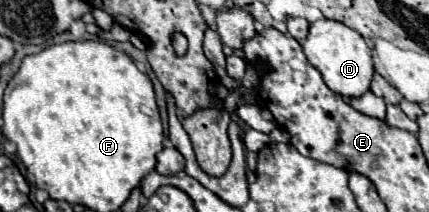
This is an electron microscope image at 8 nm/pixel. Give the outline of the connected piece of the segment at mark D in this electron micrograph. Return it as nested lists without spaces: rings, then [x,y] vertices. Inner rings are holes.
[[[322,18],[314,24],[310,24],[310,32],[308,32],[306,40],[302,42],[302,48],[304,48],[308,62],[316,70],[320,70],[320,74],[330,90],[352,98],[352,96],[362,96],[370,88],[370,80],[374,74],[372,50],[368,48],[364,38],[356,30],[348,28],[346,24],[328,20],[328,18]]]

